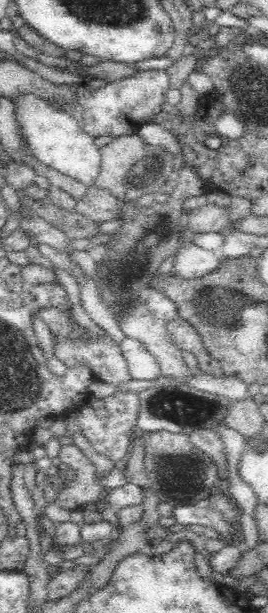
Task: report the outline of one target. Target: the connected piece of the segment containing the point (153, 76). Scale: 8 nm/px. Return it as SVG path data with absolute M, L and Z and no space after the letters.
M153 69L149 71L137 71L132 77L125 77L124 79L119 79L117 82L107 83L105 87L101 87L100 89L86 90L84 84L77 84L78 102L75 107L71 108L71 106L65 106L65 104L62 107L59 105L55 106L62 108L69 115L76 118L81 129L90 137L95 139L102 136L110 136L113 139L121 135L134 134L140 125L143 125L153 115L157 115L159 111L162 111L163 97L165 97L169 88L170 82L167 71L154 71Z

